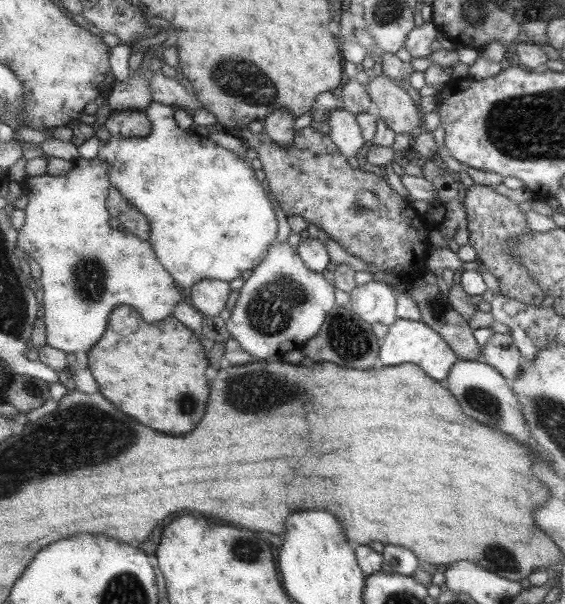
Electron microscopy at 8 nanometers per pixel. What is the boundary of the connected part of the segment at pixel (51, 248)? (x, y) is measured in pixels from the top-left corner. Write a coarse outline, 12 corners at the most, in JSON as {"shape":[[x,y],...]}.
{"shape":[[111,165],[27,176],[20,248],[48,343],[90,352],[117,307],[171,316],[152,244],[111,226]]}

